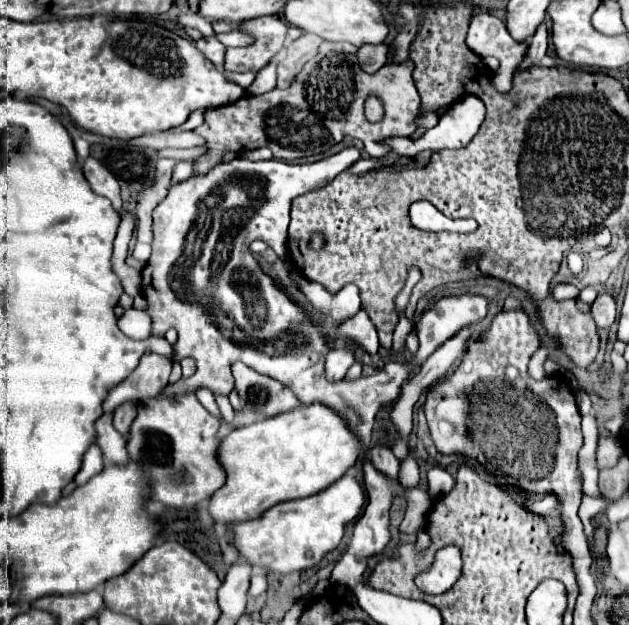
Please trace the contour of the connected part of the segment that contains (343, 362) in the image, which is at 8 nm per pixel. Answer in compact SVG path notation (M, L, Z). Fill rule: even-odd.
M345 348L329 350L329 354L325 356L325 378L329 382L343 380L345 372L353 364L353 360L355 360L355 356L349 350L345 350Z

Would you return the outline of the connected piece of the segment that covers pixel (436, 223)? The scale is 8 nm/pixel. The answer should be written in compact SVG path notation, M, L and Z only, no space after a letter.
M427 200L413 202L411 208L409 208L409 216L411 216L411 224L417 230L425 230L425 232L441 232L441 230L475 232L475 228L477 228L475 220L461 220L461 218L453 220L453 218L447 218L443 212L439 212Z

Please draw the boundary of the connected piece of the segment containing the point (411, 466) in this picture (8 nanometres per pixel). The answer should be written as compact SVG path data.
M411 454L399 462L399 482L403 488L413 488L419 482L419 466Z

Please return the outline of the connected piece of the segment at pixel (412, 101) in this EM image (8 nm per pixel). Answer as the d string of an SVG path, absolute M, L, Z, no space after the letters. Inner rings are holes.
M389 44L387 64L375 74L361 70L355 54L329 52L317 54L309 60L287 90L273 88L265 94L243 96L233 104L209 108L205 122L195 128L195 134L205 138L207 154L195 158L195 172L207 174L211 166L223 162L227 152L243 152L267 146L279 160L299 160L325 152L331 144L341 142L343 136L359 138L371 158L381 158L387 148L377 146L377 140L389 136L411 136L417 128L415 116L419 114L419 92L413 84L413 62L393 62L395 48ZM369 94L383 100L385 118L371 124L363 114L363 102Z

